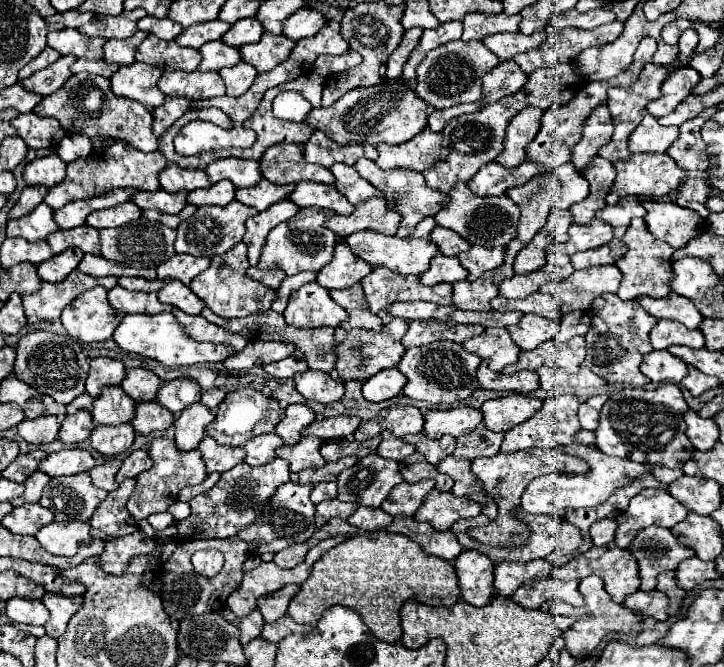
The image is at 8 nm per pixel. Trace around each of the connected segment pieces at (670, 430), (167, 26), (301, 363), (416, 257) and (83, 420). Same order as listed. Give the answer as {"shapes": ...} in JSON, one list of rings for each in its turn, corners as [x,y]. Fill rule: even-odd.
{"shapes":[[[[664,384],[656,390],[624,388],[600,410],[600,426],[594,432],[598,448],[604,454],[628,458],[632,462],[658,464],[668,468],[682,468],[692,456],[694,448],[684,434],[684,412],[688,404],[676,384]]],[[[144,16],[138,20],[138,28],[142,32],[148,32],[148,34],[154,34],[162,40],[176,40],[178,34],[182,32],[182,26],[176,24],[174,20],[170,18],[154,18],[154,16]]],[[[294,350],[294,352],[292,352],[292,356],[288,356],[288,358],[280,360],[280,362],[264,364],[264,370],[266,370],[270,376],[278,378],[278,380],[290,380],[290,378],[294,378],[294,374],[308,370],[308,366],[306,366],[304,354]]],[[[356,232],[352,236],[346,238],[348,246],[352,246],[352,252],[362,258],[364,262],[368,262],[370,266],[386,266],[392,272],[398,274],[414,274],[420,276],[430,268],[430,260],[438,254],[436,244],[432,244],[428,238],[414,238],[414,240],[406,240],[406,238],[398,238],[398,236],[380,236],[378,232]]],[[[76,410],[76,412],[70,412],[64,418],[64,422],[60,424],[60,440],[66,444],[84,442],[92,430],[94,430],[94,424],[92,424],[90,412],[88,410]]]]}

